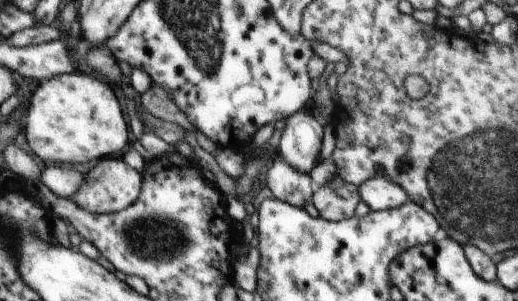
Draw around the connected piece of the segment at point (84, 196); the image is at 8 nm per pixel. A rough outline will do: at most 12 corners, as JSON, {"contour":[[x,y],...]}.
{"contour":[[107,156],[70,197],[102,215],[125,210],[141,195],[142,175]]}

